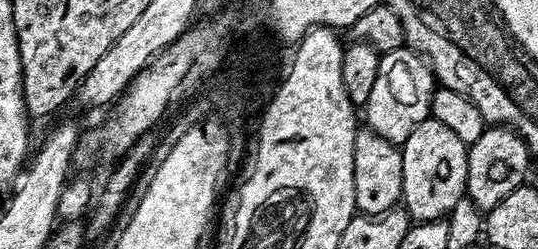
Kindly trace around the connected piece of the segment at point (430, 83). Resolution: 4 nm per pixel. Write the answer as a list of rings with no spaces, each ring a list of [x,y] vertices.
[[[404,45],[392,51],[382,52],[377,65],[377,77],[374,78],[373,89],[369,92],[365,112],[367,112],[366,126],[375,131],[387,142],[396,145],[403,144],[429,117],[431,98],[435,96],[437,80],[427,60]]]

